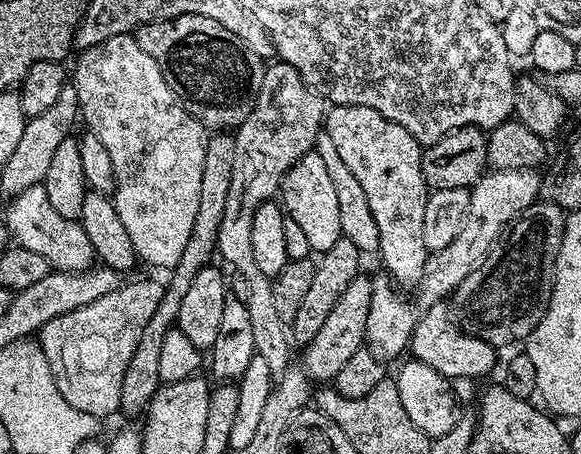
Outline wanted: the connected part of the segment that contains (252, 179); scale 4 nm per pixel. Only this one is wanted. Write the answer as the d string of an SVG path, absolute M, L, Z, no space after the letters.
M272 61L262 71L259 95L249 116L234 131L233 180L229 180L229 200L225 200L225 216L219 229L218 257L224 258L234 273L245 276L249 284L249 321L253 327L255 353L269 363L273 375L285 373L292 365L288 323L281 320L273 301L273 279L265 276L253 261L253 216L257 208L272 201L280 193L283 178L301 156L316 149L318 136L325 126L325 102L307 87L301 76L287 62Z

